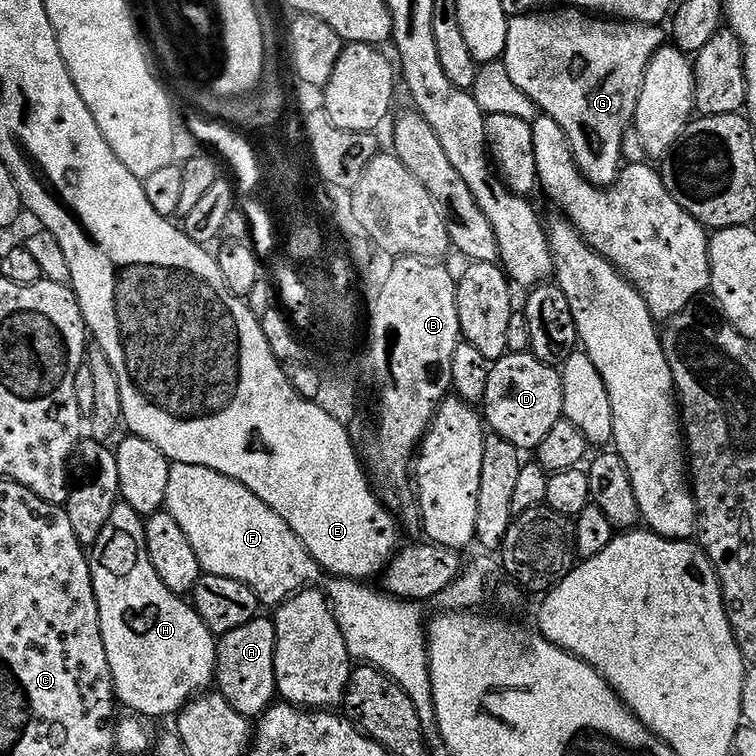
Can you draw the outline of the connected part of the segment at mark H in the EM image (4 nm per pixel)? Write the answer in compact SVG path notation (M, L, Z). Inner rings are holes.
M117 519L101 532L99 543L105 556L92 556L92 585L96 605L100 611L100 633L106 650L107 671L112 671L112 684L116 687L115 699L129 708L129 713L144 716L175 717L193 698L199 697L203 688L213 687L218 676L218 640L211 628L196 613L195 607L183 604L183 599L172 592L158 578L148 557L148 550L140 535L141 525L127 524Z

